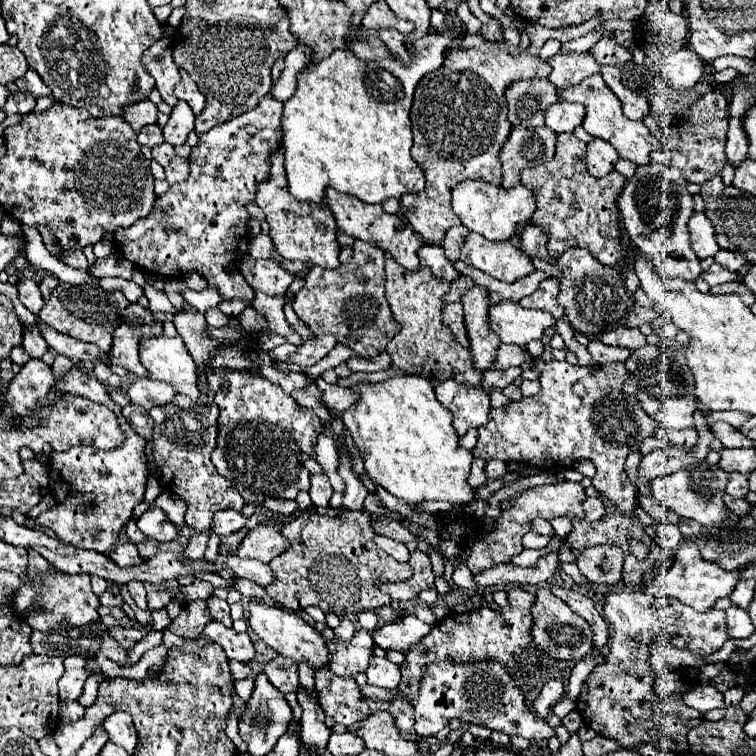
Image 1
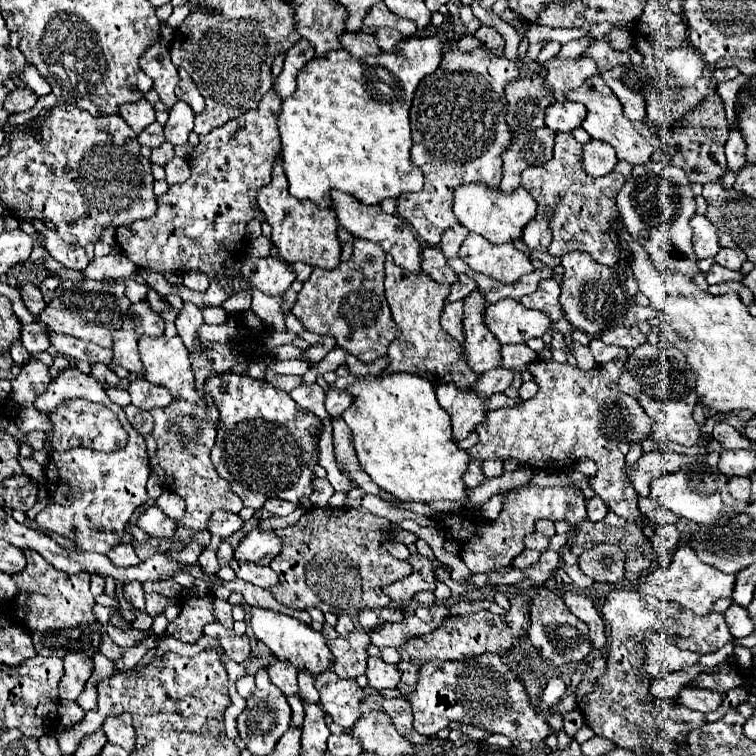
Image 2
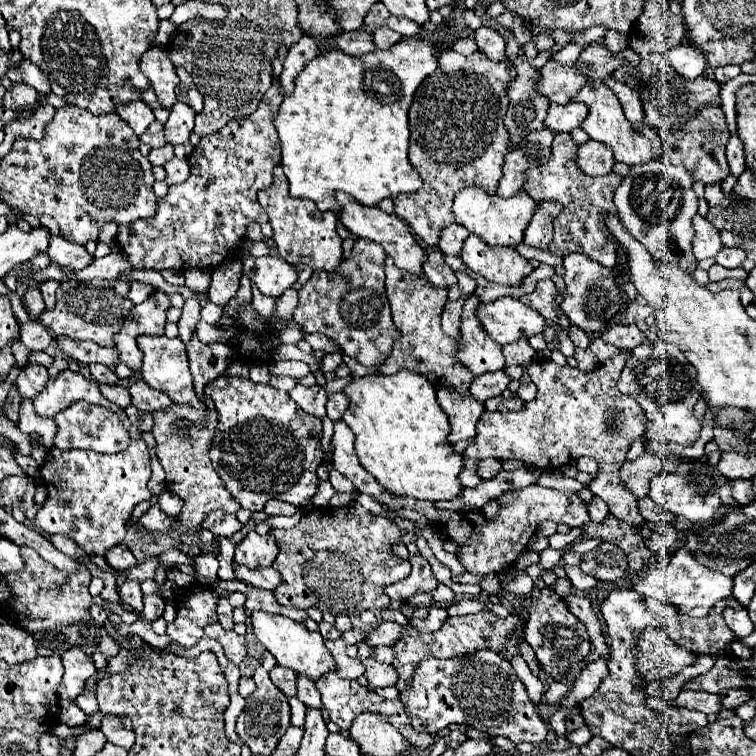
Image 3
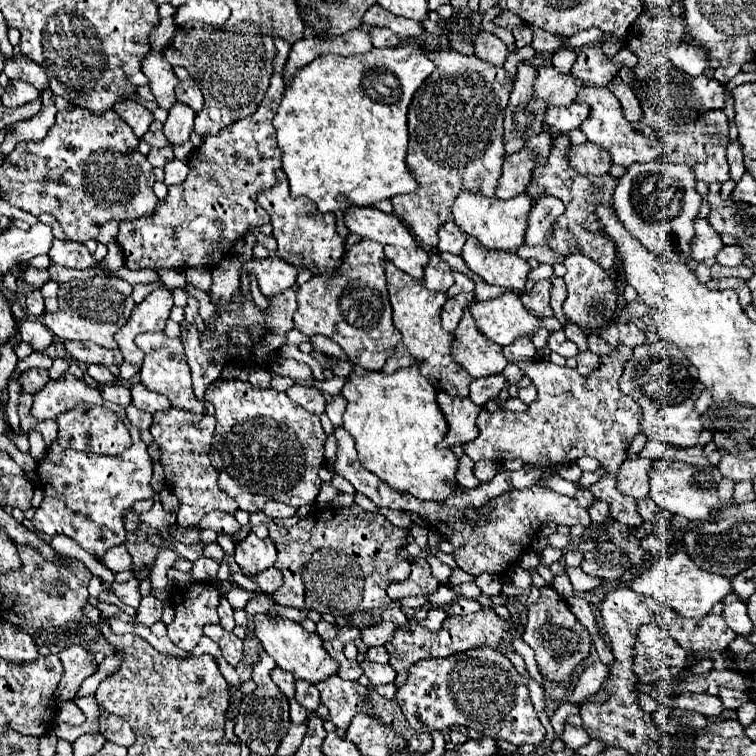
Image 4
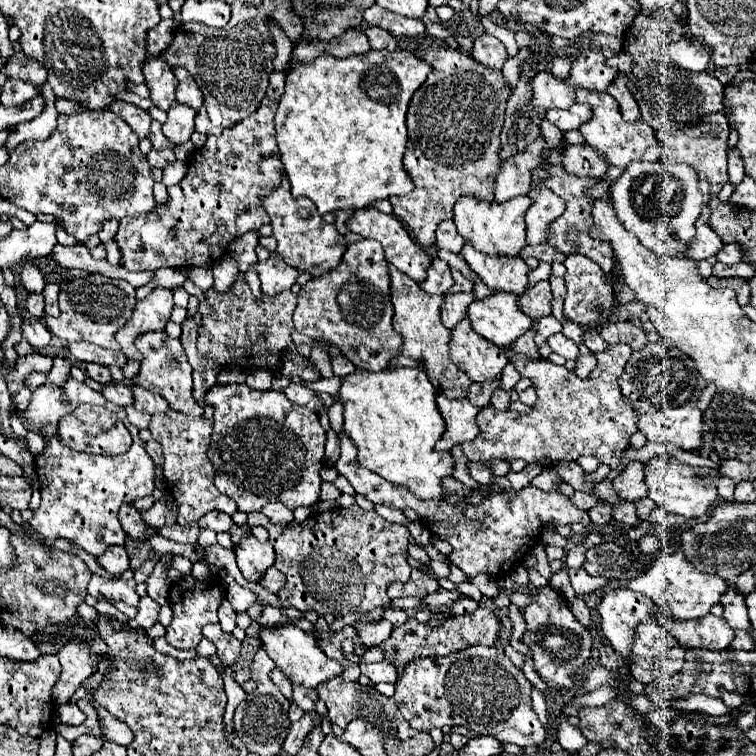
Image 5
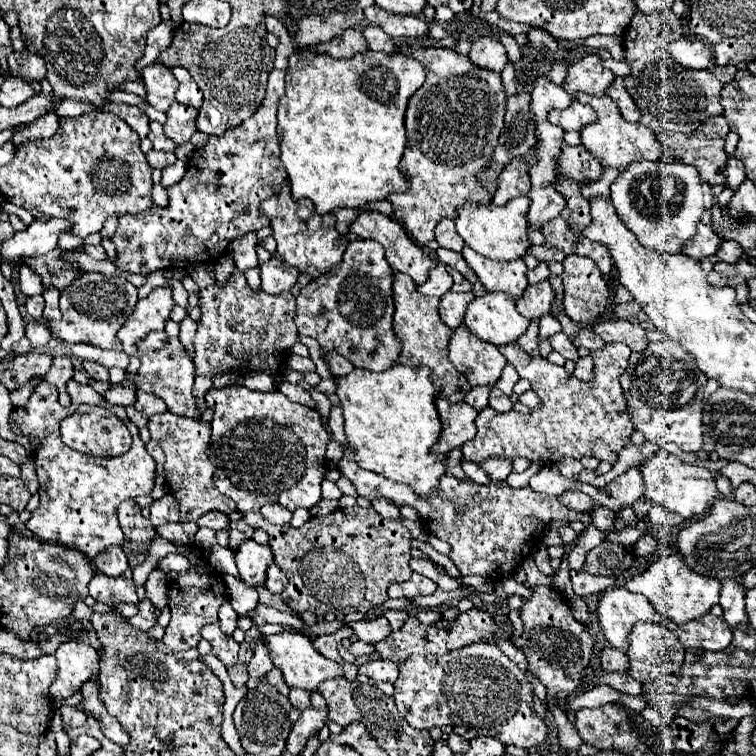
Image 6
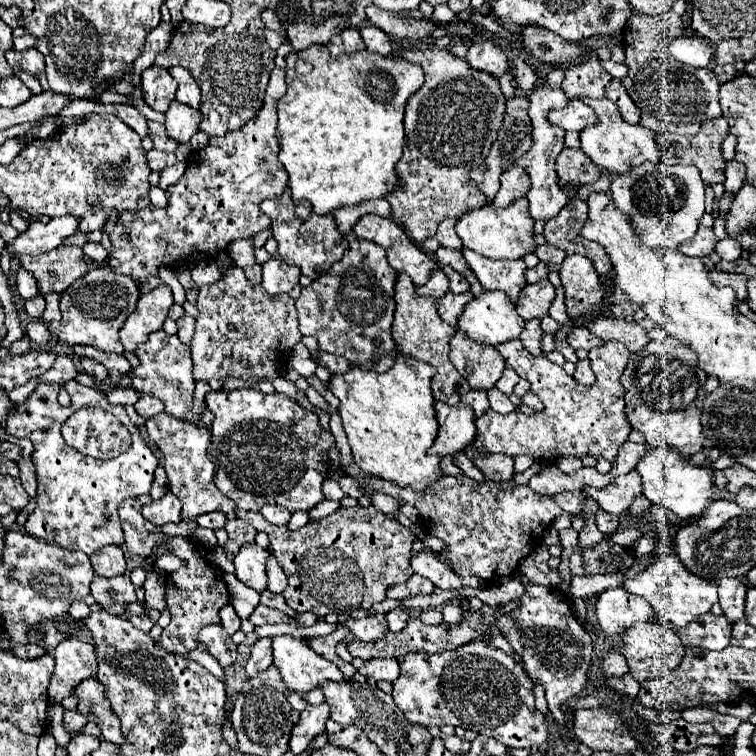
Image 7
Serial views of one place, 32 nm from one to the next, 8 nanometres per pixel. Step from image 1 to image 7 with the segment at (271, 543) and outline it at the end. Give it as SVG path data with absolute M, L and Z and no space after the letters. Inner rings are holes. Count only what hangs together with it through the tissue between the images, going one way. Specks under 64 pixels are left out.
M256 542L244 544L234 558L236 576L240 582L254 590L266 590L266 562L270 558L270 550L258 546Z

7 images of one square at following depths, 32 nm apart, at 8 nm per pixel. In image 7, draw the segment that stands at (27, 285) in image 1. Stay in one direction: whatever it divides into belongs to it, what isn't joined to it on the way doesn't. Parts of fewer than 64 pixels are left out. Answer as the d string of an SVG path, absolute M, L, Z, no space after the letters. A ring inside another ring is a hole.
M38 294L38 296L30 298L30 300L26 300L24 306L26 306L26 312L28 312L32 318L40 318L42 312L44 312L44 298Z

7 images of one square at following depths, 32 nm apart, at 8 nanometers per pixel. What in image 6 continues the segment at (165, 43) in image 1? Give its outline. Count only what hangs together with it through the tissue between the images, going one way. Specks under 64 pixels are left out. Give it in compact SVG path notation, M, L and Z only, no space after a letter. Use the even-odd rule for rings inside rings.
M156 60L142 70L142 78L144 78L144 86L148 90L148 102L156 110L166 112L170 108L170 104L174 102L174 92L178 88L178 80L170 72L170 68Z

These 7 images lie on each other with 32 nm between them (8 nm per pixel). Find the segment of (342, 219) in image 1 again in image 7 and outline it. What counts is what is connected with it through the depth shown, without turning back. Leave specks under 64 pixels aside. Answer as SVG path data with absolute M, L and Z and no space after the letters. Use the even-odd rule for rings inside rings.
M366 214L356 222L352 232L358 238L372 240L386 250L392 250L392 254L388 254L388 264L396 272L406 272L416 286L422 286L430 278L430 272L438 268L436 260L422 252L392 218Z

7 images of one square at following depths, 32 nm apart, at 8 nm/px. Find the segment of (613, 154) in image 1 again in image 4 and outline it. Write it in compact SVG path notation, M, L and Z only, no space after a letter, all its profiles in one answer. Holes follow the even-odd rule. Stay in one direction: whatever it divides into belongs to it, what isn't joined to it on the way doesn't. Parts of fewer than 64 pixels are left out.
M592 142L574 146L570 152L570 162L580 174L586 174L586 176L608 174L610 166L612 166L610 154L602 146L592 144Z

